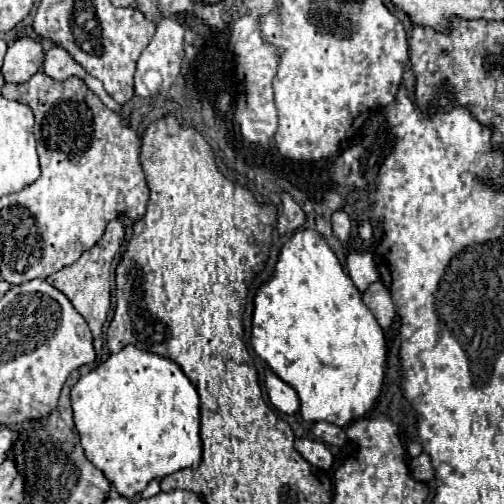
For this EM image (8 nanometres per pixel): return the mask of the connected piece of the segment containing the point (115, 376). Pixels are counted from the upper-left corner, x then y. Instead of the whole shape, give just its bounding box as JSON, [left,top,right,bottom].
[70,345,200,499]

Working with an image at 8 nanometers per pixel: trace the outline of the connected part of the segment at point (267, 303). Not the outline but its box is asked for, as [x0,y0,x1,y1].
[250,229,386,427]

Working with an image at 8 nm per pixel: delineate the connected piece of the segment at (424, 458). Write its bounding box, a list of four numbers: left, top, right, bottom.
[410,453,436,483]

